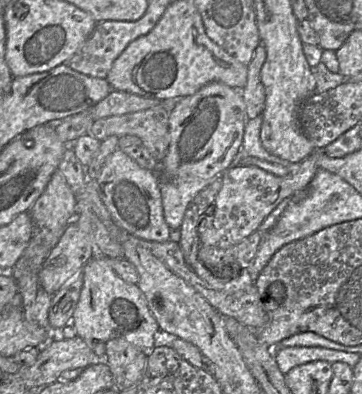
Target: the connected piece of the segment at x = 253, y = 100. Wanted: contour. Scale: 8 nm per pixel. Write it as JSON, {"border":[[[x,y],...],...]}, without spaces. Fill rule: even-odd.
{"border":[[[259,45],[251,62],[248,65],[248,75],[246,85],[240,93],[246,105],[247,119],[254,119],[261,115],[265,107],[265,88],[261,82],[261,69],[266,60],[266,49],[263,45]]]}

